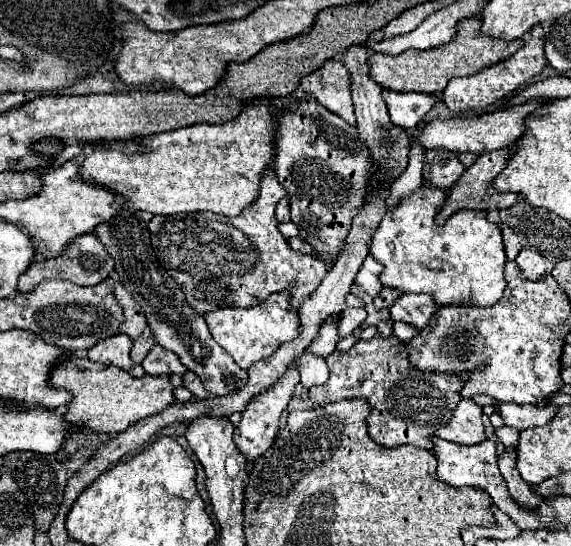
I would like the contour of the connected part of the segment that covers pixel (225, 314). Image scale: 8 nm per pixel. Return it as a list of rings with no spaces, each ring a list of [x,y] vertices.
[[[283,289],[281,293],[273,293],[267,301],[257,303],[249,309],[223,307],[205,313],[203,317],[207,321],[213,339],[233,357],[233,361],[241,369],[249,369],[253,363],[271,357],[283,343],[299,337],[299,327],[301,327],[299,315],[297,311],[291,311],[289,299],[291,299],[291,289]]]

